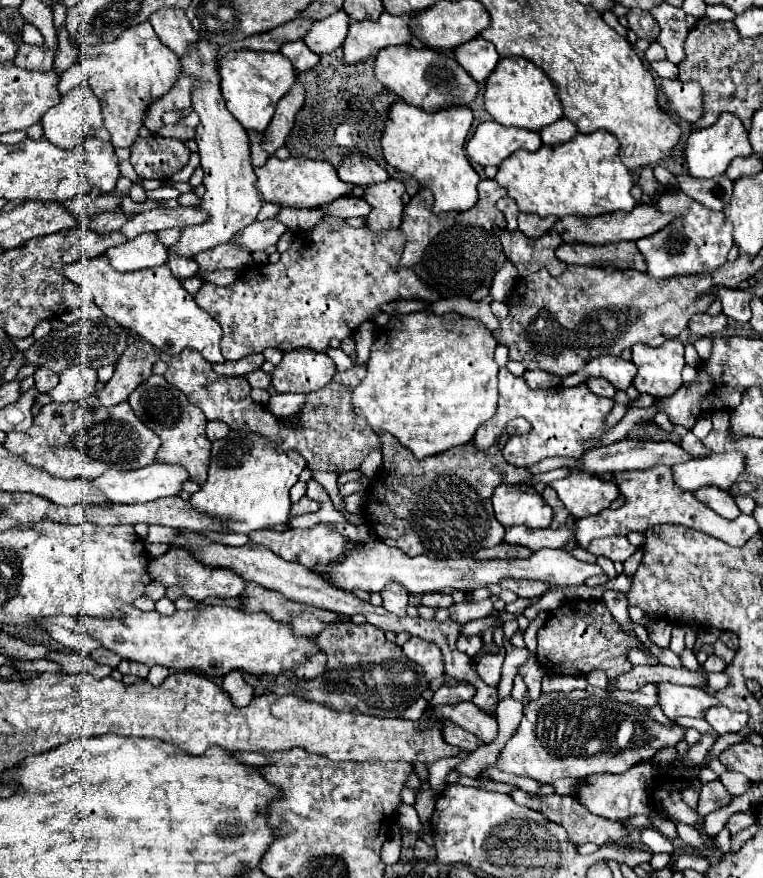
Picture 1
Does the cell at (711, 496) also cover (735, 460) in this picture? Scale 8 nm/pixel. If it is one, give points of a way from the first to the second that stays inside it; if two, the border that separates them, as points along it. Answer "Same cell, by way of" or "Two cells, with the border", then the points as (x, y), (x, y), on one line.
Two cells, with the border (693, 492), (707, 486), (719, 487), (723, 490), (732, 491)

